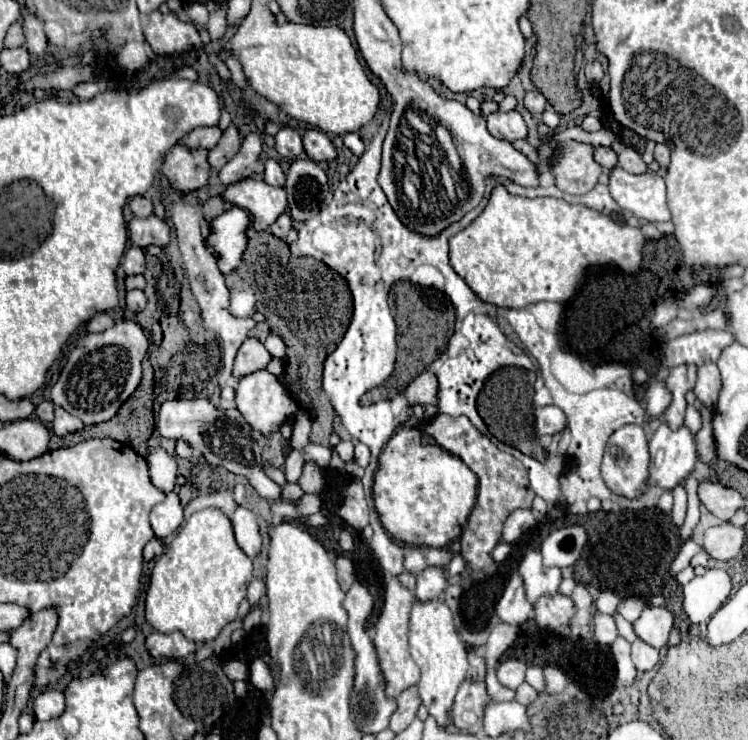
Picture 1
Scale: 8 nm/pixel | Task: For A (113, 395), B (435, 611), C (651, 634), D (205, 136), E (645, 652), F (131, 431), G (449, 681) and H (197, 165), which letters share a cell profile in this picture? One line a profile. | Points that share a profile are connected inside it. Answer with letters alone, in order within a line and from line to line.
A
B G
C
D
E
F
H

